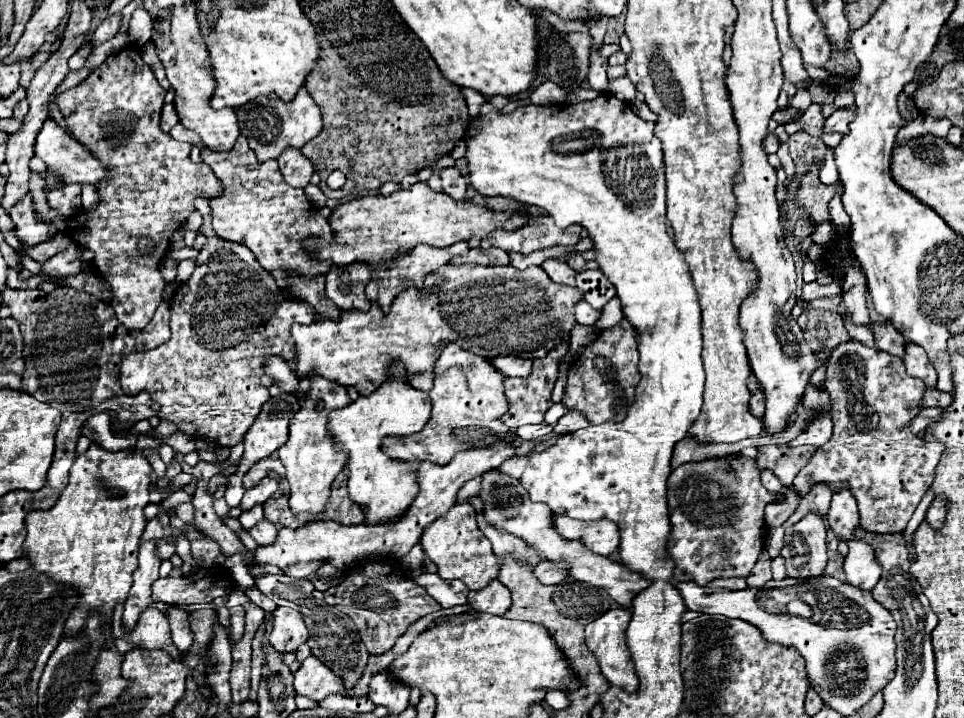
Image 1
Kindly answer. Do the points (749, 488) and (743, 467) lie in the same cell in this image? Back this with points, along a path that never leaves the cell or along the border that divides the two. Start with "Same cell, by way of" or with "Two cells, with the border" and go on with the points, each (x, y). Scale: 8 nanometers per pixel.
Same cell, by way of (746, 479)

